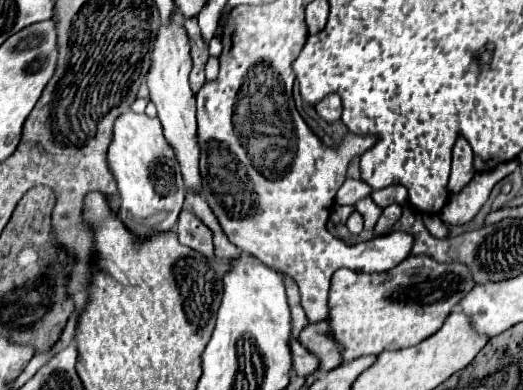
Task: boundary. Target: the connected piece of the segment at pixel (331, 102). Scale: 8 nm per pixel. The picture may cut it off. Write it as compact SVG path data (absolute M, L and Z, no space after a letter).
M326 95L322 101L316 103L316 111L324 121L332 123L342 115L342 101L338 95Z

